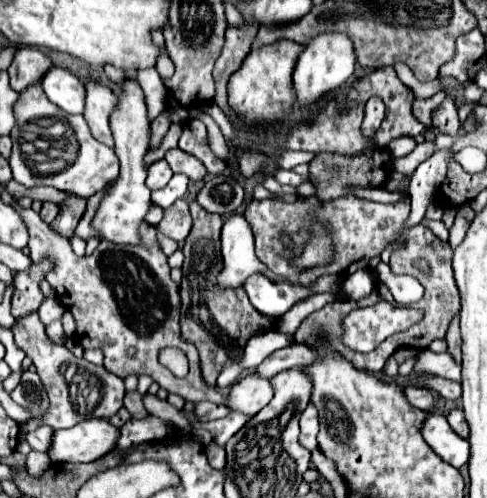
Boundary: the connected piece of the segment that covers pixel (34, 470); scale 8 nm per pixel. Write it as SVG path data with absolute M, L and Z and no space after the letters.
M30 451L26 455L26 473L34 479L38 479L46 469L50 467L50 457L46 453L36 453L36 451Z

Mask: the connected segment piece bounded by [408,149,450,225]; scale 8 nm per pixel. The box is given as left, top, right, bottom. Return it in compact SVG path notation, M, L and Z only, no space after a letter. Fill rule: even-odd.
M442 149L434 153L428 161L420 163L418 169L414 171L410 179L410 189L408 189L410 199L412 199L412 211L410 211L408 225L416 225L424 219L428 203L434 199L438 187L442 185L446 177L448 161L450 161L448 149Z

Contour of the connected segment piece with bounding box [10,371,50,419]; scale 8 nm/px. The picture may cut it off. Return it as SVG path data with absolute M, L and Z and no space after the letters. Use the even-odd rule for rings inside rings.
M24 371L22 373L22 379L20 379L18 387L10 393L10 397L20 407L28 409L32 419L40 419L48 411L48 407L50 407L46 389L44 389L38 373L32 373L32 371Z

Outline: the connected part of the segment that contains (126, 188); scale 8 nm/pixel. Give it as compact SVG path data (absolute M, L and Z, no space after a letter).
M126 81L122 85L122 95L118 97L118 107L110 117L110 125L112 125L114 141L116 141L114 151L120 159L120 175L116 181L110 183L92 225L100 231L102 239L108 239L112 243L134 245L138 243L138 227L150 209L150 189L144 183L146 165L142 161L150 147L150 121L148 121L144 91L138 85L138 81Z

